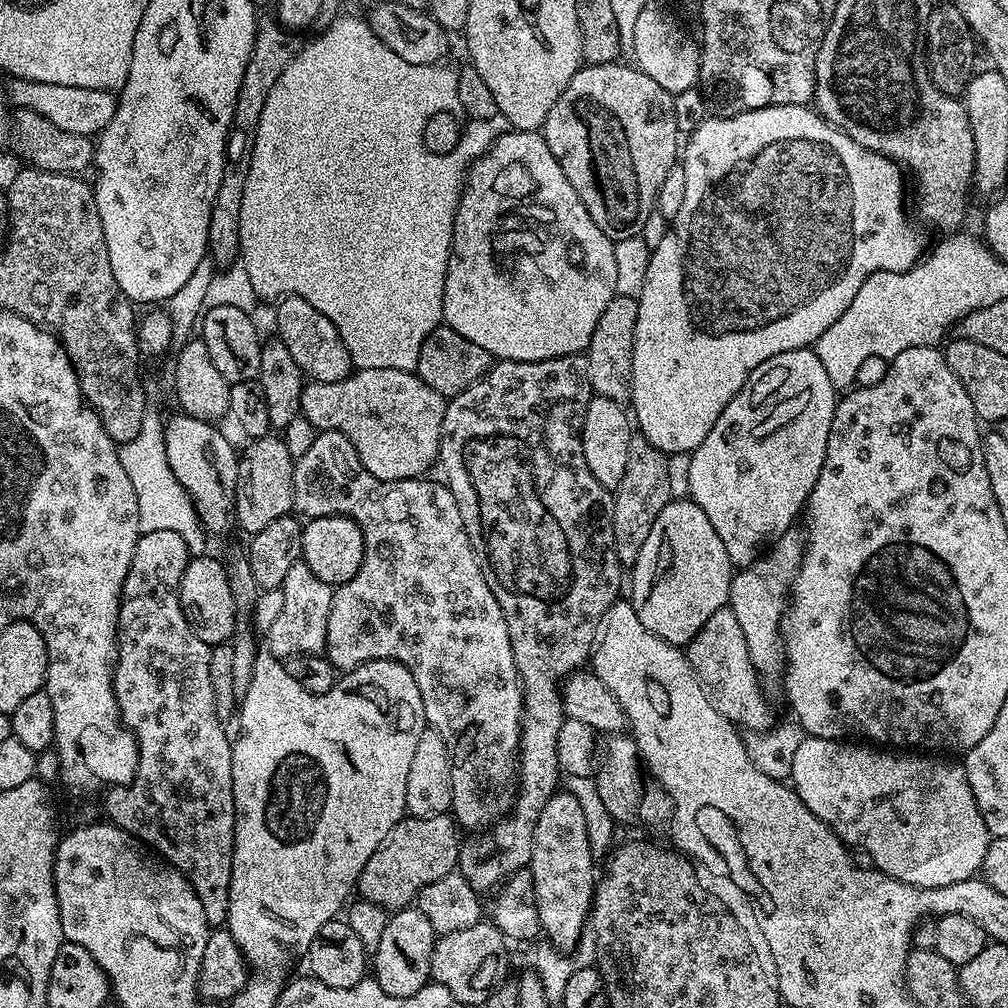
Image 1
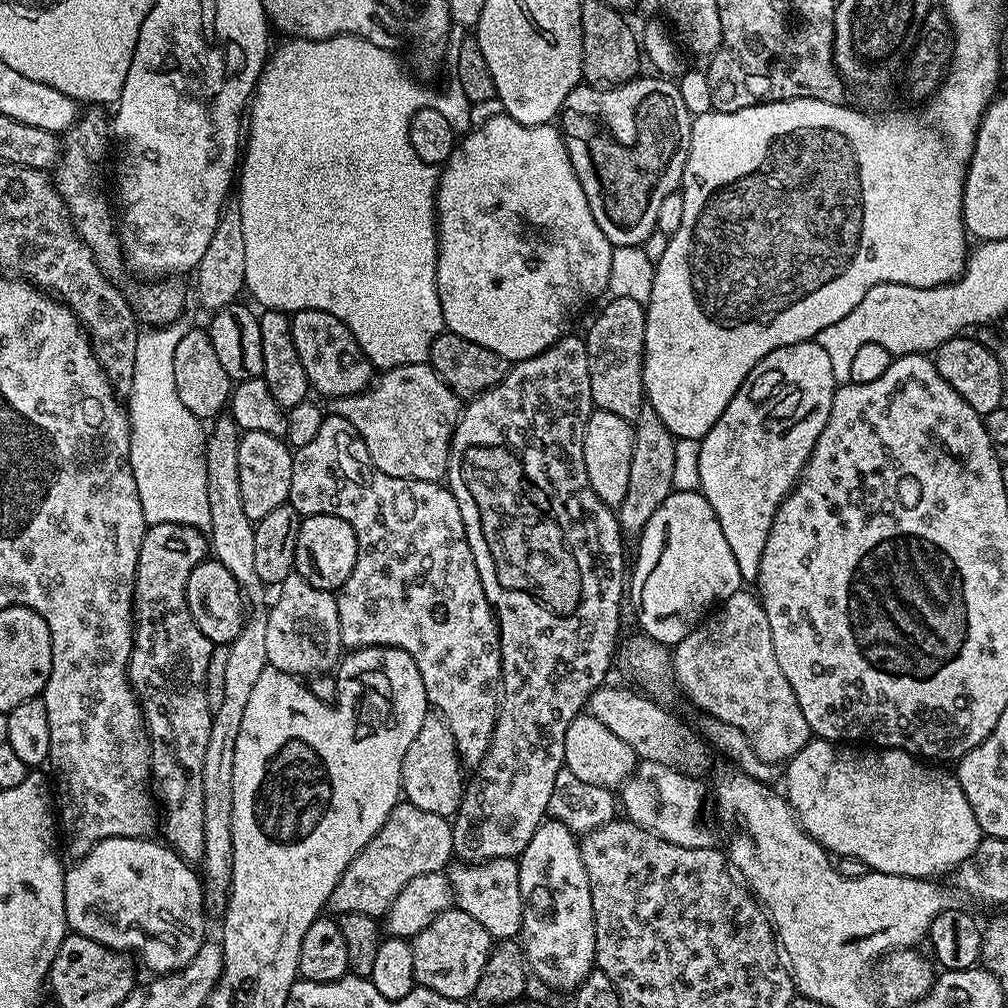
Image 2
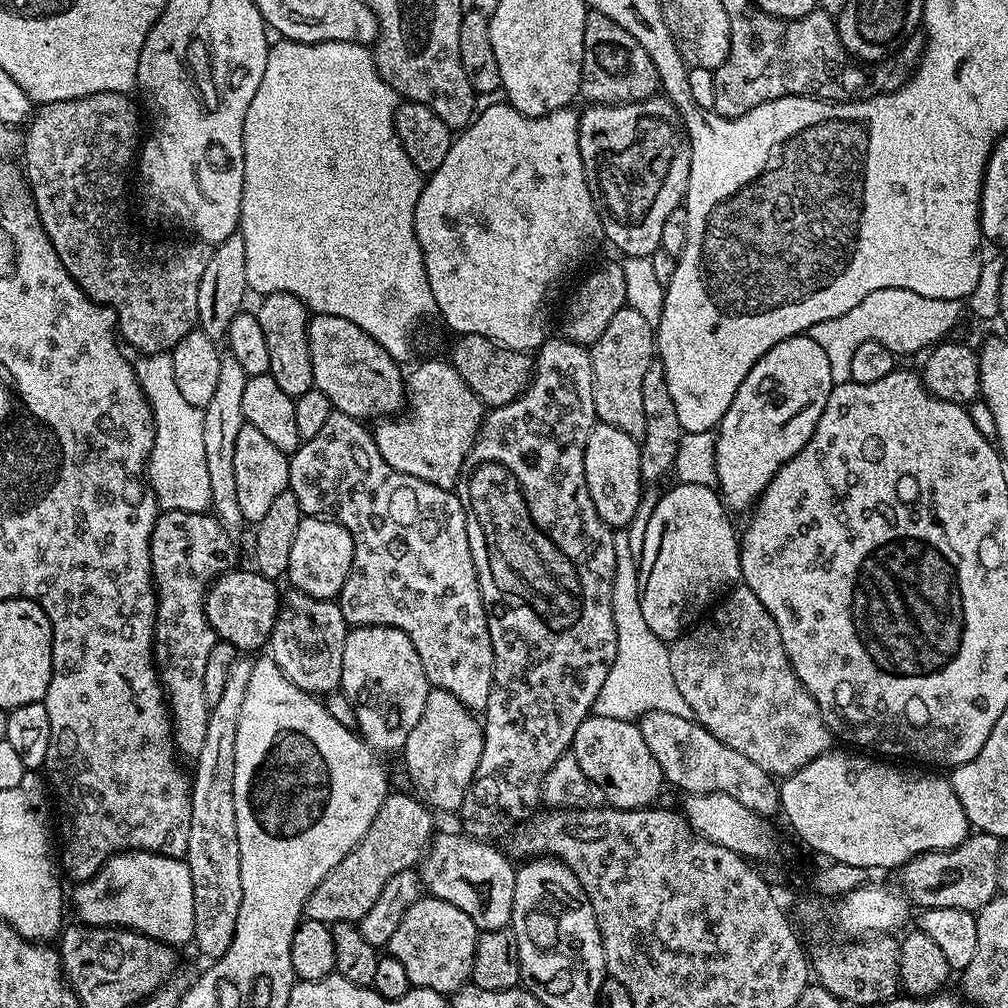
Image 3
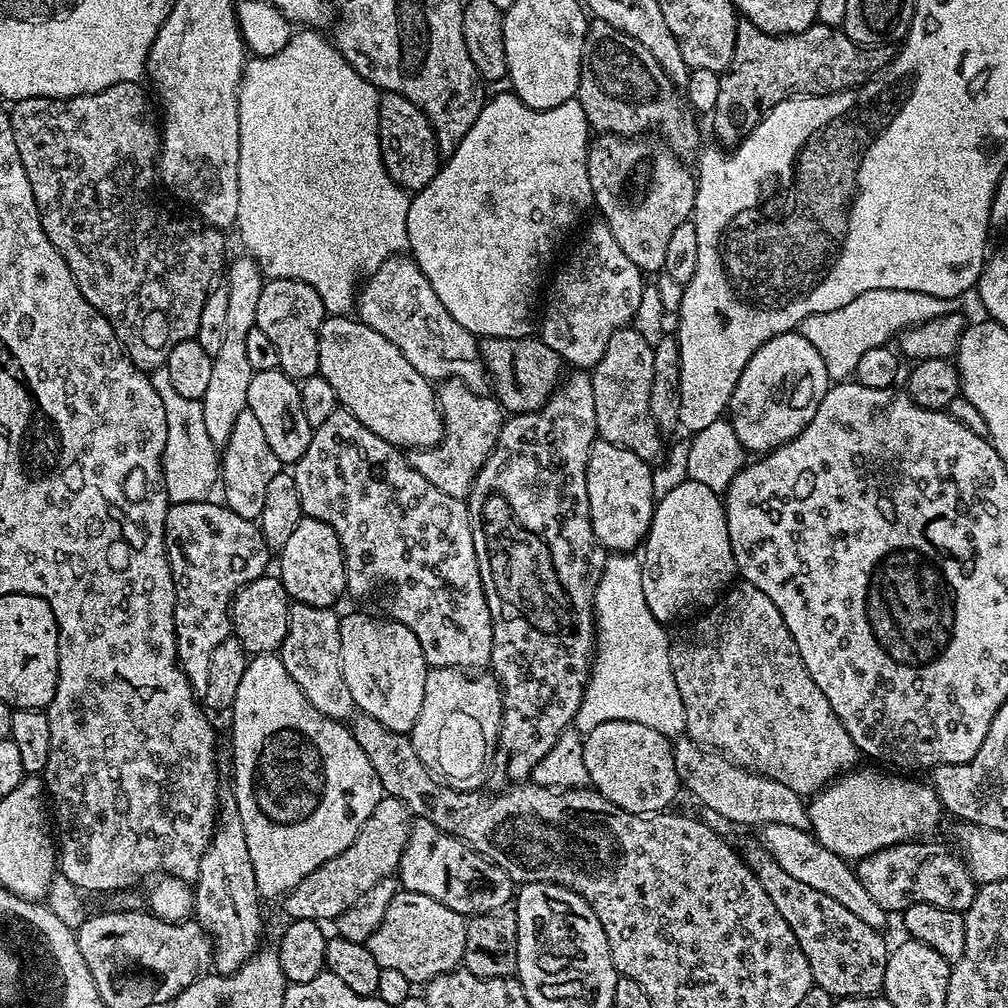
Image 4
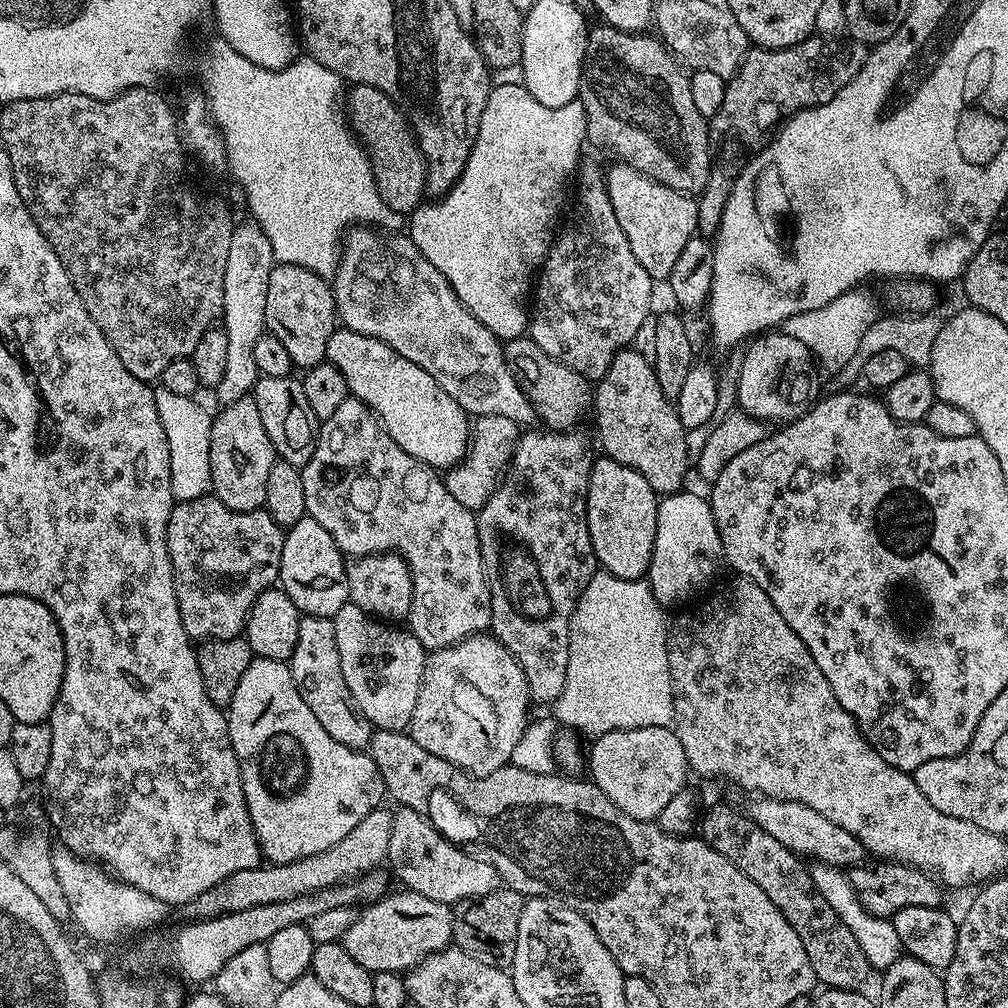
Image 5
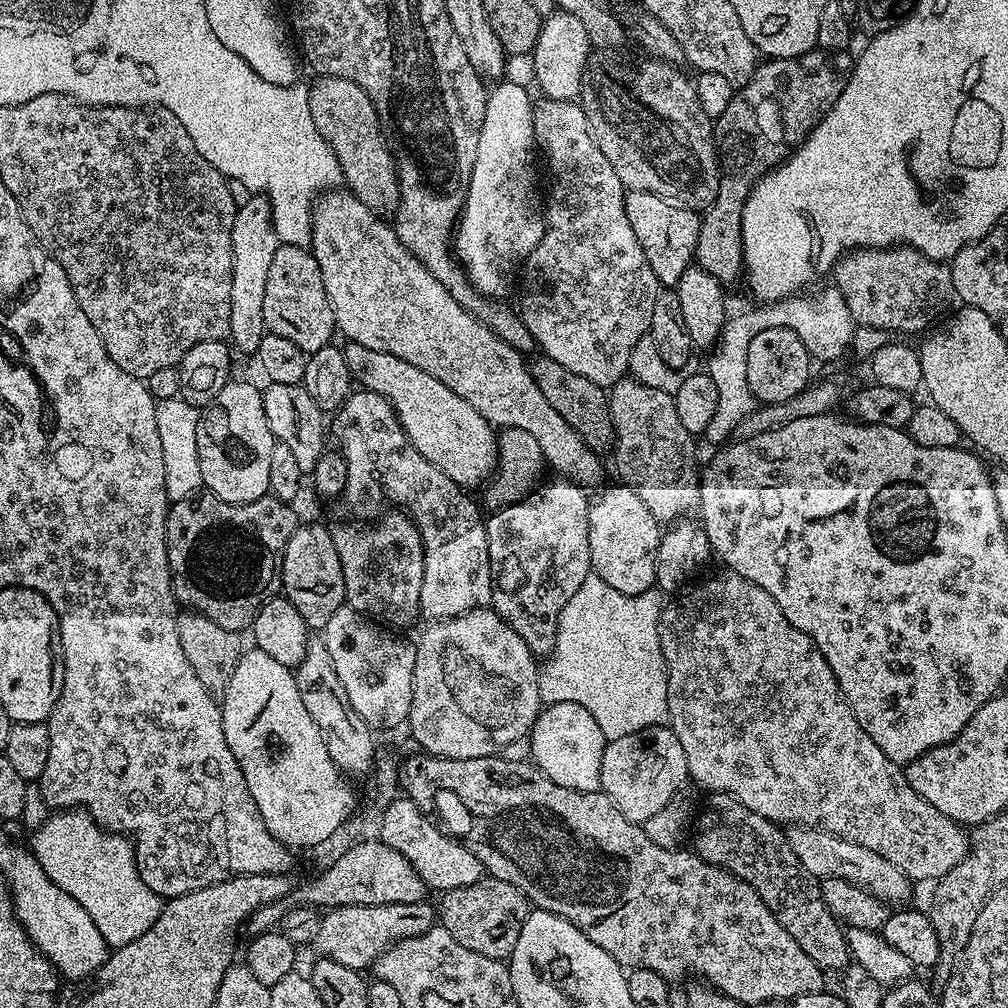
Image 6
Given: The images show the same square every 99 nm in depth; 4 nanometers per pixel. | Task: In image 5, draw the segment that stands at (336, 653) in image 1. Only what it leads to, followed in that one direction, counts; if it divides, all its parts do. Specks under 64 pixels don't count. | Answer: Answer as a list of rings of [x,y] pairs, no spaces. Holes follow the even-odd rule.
[[[351,398],[344,400],[342,406],[338,406],[338,410],[334,410],[334,414],[330,414],[330,418],[319,425],[314,454],[310,458],[310,462],[306,462],[304,467],[300,469],[300,473],[302,474],[302,491],[306,493],[306,514],[310,518],[314,518],[314,522],[318,522],[318,526],[330,530],[330,538],[334,538],[334,542],[345,557],[373,556],[376,552],[399,552],[403,556],[410,566],[412,585],[414,586],[414,598],[406,617],[406,624],[425,650],[449,648],[451,644],[457,644],[466,638],[489,631],[492,622],[492,599],[490,598],[488,581],[484,575],[484,559],[480,553],[478,530],[476,529],[476,512],[462,506],[462,502],[458,502],[458,498],[454,498],[454,494],[450,494],[450,490],[446,490],[441,473],[437,469],[431,468],[429,464],[424,464],[410,454],[406,454],[406,450],[402,450],[402,446],[398,446],[398,442],[394,442],[394,438],[390,438],[390,434],[386,434],[380,421],[361,400]]]

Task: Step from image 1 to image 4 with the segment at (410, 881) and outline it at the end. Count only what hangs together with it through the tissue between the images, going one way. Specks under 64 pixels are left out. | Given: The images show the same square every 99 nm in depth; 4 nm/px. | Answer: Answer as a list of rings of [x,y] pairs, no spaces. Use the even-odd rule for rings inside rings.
[[[385,794],[374,806],[374,814],[362,822],[354,842],[342,854],[322,862],[309,876],[302,878],[298,886],[291,888],[283,897],[282,903],[294,920],[315,920],[317,922],[334,922],[342,910],[350,910],[370,886],[382,878],[393,875],[400,867],[402,850],[406,850],[406,838],[410,834],[413,817],[409,805],[403,804],[396,796]]]

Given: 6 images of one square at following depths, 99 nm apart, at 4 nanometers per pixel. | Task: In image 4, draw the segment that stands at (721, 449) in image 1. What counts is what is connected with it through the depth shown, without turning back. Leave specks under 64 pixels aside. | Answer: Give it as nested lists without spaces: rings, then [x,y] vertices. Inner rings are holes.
[[[798,330],[780,332],[770,342],[756,351],[746,362],[746,370],[742,370],[742,378],[738,378],[738,386],[734,386],[734,394],[730,398],[726,412],[730,417],[734,434],[738,442],[748,454],[773,452],[778,446],[790,442],[814,418],[822,398],[828,392],[830,381],[826,374],[826,362],[822,362],[822,354],[802,338]]]

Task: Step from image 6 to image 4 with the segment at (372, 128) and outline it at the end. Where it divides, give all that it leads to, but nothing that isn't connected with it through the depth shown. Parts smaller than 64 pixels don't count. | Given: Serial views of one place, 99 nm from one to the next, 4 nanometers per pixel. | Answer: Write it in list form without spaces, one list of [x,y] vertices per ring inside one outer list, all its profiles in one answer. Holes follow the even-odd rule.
[[[384,92],[380,97],[380,149],[384,168],[399,188],[409,194],[423,190],[438,174],[442,157],[436,148],[436,135],[422,110],[402,94]]]

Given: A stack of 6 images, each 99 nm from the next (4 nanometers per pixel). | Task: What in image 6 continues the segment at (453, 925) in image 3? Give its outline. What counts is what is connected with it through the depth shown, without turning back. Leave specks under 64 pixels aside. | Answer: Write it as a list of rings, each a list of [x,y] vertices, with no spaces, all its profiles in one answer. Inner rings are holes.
[[[406,902],[405,904],[342,904],[325,911],[320,917],[318,934],[314,941],[314,948],[325,960],[342,962],[342,966],[350,966],[357,970],[375,965],[380,955],[392,944],[396,944],[407,936],[417,936],[434,926],[434,908],[428,902]]]

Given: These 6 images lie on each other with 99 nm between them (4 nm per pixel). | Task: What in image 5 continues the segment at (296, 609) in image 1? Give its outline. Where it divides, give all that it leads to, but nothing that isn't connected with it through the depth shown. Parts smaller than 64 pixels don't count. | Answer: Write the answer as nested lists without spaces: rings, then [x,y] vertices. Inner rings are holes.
[[[301,615],[298,626],[298,646],[294,646],[294,654],[287,666],[292,672],[294,686],[298,686],[298,694],[302,694],[302,702],[310,706],[314,718],[342,746],[350,746],[357,750],[367,749],[372,741],[373,724],[360,712],[355,704],[353,694],[346,686],[342,676],[341,659],[335,642],[334,626],[327,616]]]

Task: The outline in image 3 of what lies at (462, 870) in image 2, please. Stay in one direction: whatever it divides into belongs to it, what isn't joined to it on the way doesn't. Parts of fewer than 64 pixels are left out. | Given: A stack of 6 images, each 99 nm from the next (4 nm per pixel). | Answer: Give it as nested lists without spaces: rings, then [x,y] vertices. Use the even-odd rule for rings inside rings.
[[[457,832],[433,835],[432,843],[418,865],[423,891],[438,900],[450,902],[450,906],[458,906],[462,914],[470,914],[477,929],[493,932],[508,928],[514,906],[516,868],[511,864],[513,861],[492,845],[495,843]]]

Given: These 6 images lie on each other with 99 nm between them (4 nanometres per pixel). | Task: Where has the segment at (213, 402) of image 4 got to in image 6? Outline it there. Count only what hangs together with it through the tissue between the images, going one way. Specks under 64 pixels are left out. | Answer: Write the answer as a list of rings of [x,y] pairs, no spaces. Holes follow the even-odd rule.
[[[252,194],[249,200],[239,205],[234,218],[232,231],[232,285],[230,286],[230,340],[235,351],[255,354],[262,338],[266,334],[262,301],[266,299],[266,277],[270,270],[270,261],[274,258],[278,241],[276,238],[276,223],[272,217],[272,202],[267,195]]]

